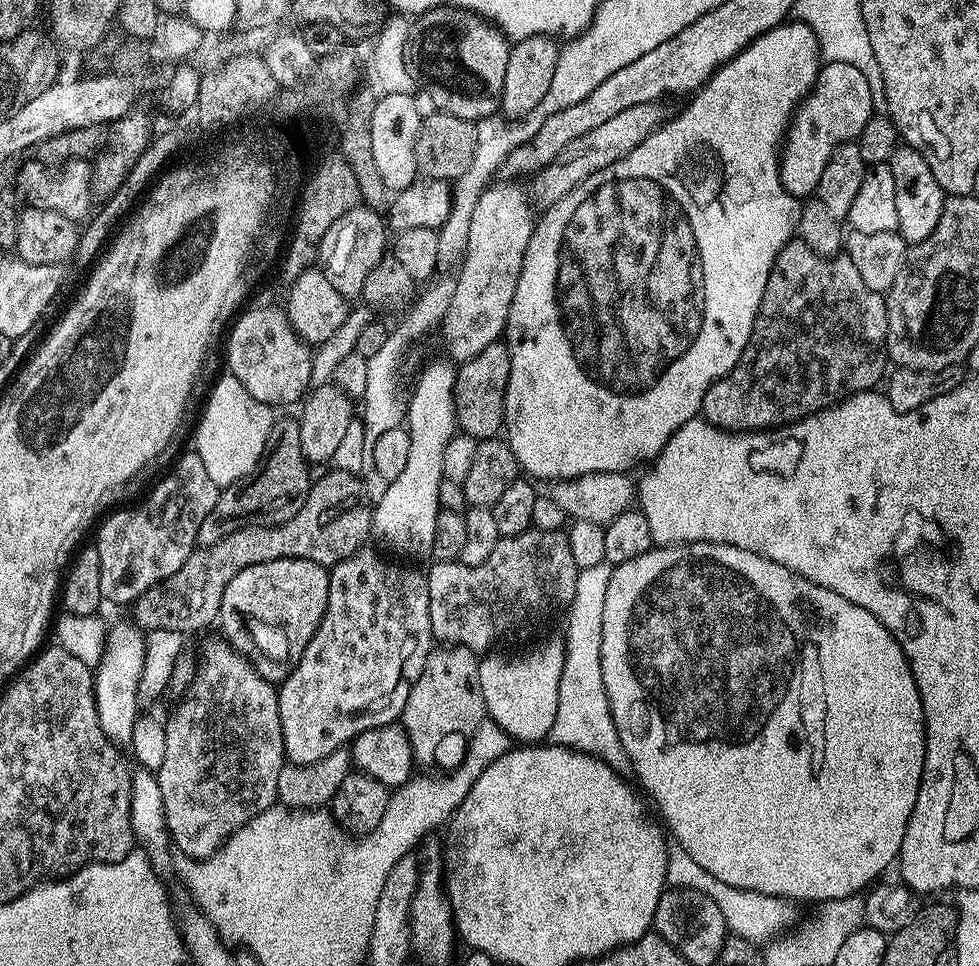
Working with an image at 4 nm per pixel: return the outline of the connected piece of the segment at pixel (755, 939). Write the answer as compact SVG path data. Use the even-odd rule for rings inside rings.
M675 842L668 845L666 884L672 890L689 888L709 896L718 906L718 910L722 910L722 918L726 922L729 933L746 938L757 946L767 945L781 934L787 933L798 920L797 905L793 901L754 890L742 890L738 886L729 886L726 882L721 882L719 878L714 878L714 874L709 874L703 866L698 866L698 862L694 862L694 858L686 854L684 847Z

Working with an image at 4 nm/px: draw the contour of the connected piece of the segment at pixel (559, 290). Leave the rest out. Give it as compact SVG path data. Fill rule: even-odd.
M785 22L778 25L774 30L754 38L754 42L750 42L750 46L746 46L735 58L730 62L726 62L723 68L719 68L705 84L700 85L695 95L689 99L693 100L673 120L672 117L665 119L659 128L652 131L650 138L638 142L638 146L634 146L634 150L630 150L630 154L618 158L618 162L606 166L606 170L598 170L598 174L590 174L590 178L586 178L586 182L582 182L574 190L570 190L570 194L566 194L566 198L558 198L558 202L554 202L550 207L543 209L542 215L544 217L541 220L539 217L535 221L530 246L526 246L526 258L522 262L522 274L518 278L518 290L514 290L514 302L510 302L510 314L508 315L506 329L506 343L510 354L510 378L506 386L504 428L506 429L508 445L514 454L517 465L523 471L525 468L529 472L525 472L529 477L535 478L537 481L549 480L549 482L555 482L557 480L573 480L575 476L585 476L591 472L628 472L633 470L632 468L638 467L639 464L645 463L644 465L647 465L655 460L656 455L663 450L666 442L670 442L670 438L679 428L686 422L695 420L701 415L700 407L702 406L702 398L706 398L706 390L710 390L713 382L722 379L736 365L739 352L746 346L746 342L750 338L762 302L762 294L766 290L766 282L770 278L770 270L774 266L778 254L788 245L788 241L797 235L801 201L797 197L791 196L785 190L783 182L780 181L780 157L792 113L796 111L800 101L807 96L809 90L814 86L821 67L822 57L818 46L818 38L810 30L810 26L799 22Z

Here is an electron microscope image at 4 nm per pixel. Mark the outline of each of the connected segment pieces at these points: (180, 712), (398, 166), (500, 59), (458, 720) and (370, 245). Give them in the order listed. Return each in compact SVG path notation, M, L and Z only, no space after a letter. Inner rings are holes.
M217 638L217 640L208 640L201 646L196 674L193 676L191 684L188 685L186 691L181 696L184 697L181 698L180 705L169 716L166 716L164 720L166 755L162 757L162 766L154 775L158 782L158 790L162 790L164 821L168 827L171 843L175 847L177 844L188 855L188 858L192 860L205 860L216 849L223 846L228 837L236 829L240 828L246 822L250 822L255 816L262 814L277 803L278 774L283 770L286 763L284 743L282 742L282 722L278 714L278 688L273 681L262 678L262 674L258 674L256 667L237 648L232 647L223 638Z
M383 94L374 106L374 118L370 118L370 150L374 150L374 163L378 165L378 175L395 194L406 190L418 178L415 164L415 146L418 141L422 111L416 105L417 97L406 94Z
M451 6L431 8L409 23L404 64L422 92L424 88L432 99L433 109L475 122L497 111L509 47L509 37L475 12Z
M459 646L437 647L426 658L418 682L406 698L402 723L412 747L412 758L424 770L451 770L468 752L467 743L448 744L455 736L467 737L486 719L482 686L478 682L480 660L477 653Z
M357 206L346 214L342 214L342 218L338 218L338 222L334 222L334 226L330 226L330 230L326 230L318 249L318 267L326 274L327 280L334 286L334 290L338 290L338 294L342 294L346 298L359 297L366 286L366 278L370 278L370 270L374 270L374 266L378 266L378 262L382 262L382 258L389 248L390 232L386 227L385 217L377 209Z

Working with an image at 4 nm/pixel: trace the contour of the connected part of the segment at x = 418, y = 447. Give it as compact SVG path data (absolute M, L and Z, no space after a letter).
M447 359L436 360L420 372L416 380L416 389L412 397L406 400L406 427L410 434L410 455L406 470L398 478L388 481L386 494L375 501L372 510L372 536L381 544L381 549L389 548L400 556L425 556L431 553L434 546L434 526L441 512L440 484L444 478L444 451L452 437L457 435L456 423L456 368Z

